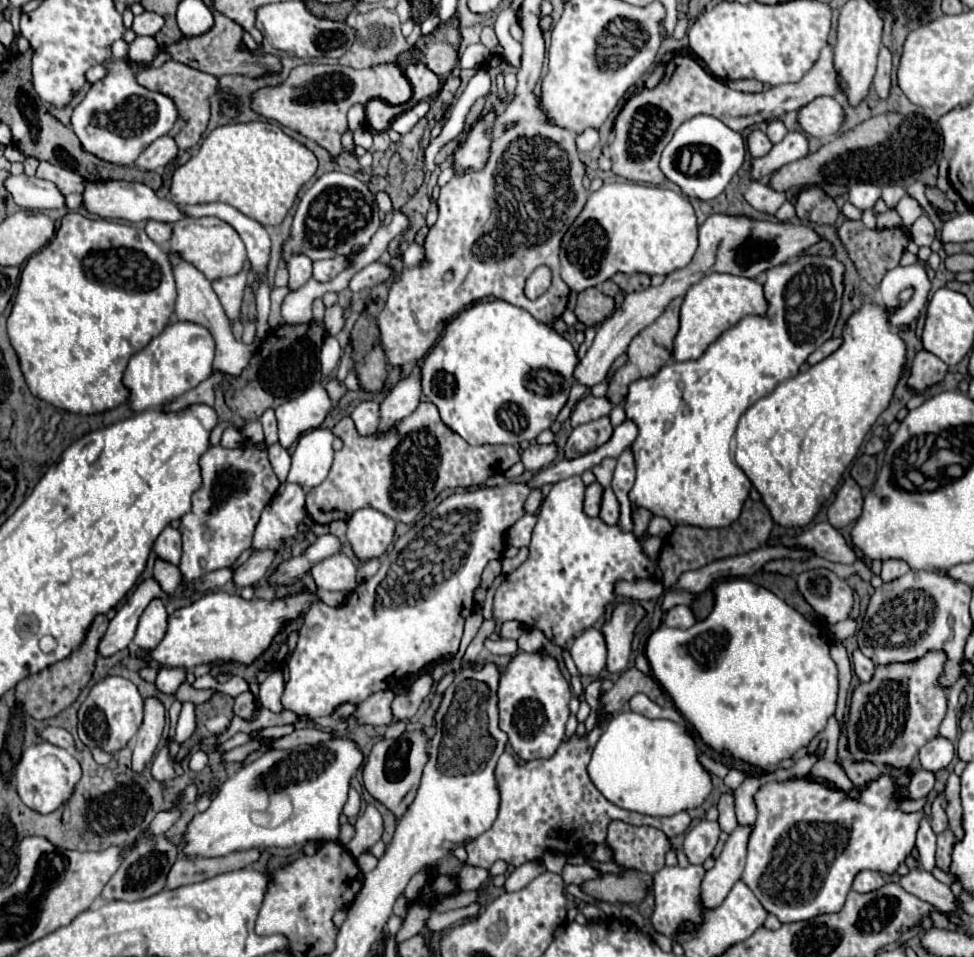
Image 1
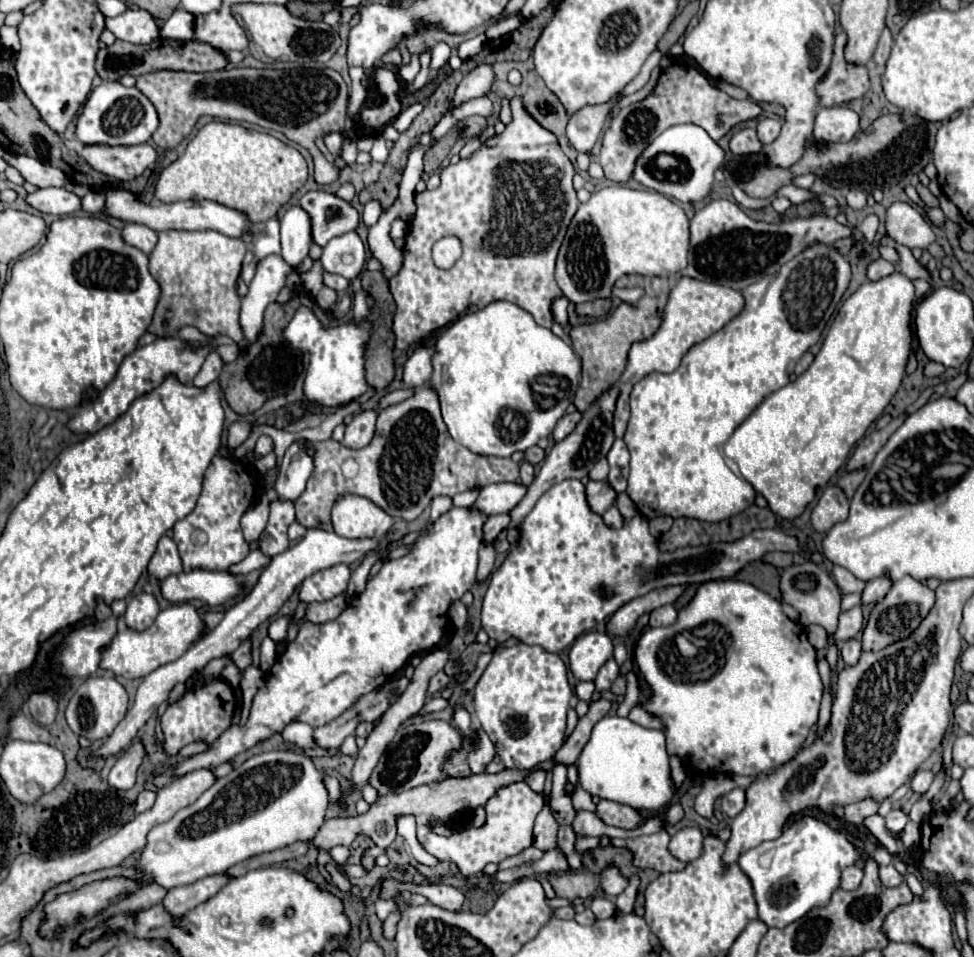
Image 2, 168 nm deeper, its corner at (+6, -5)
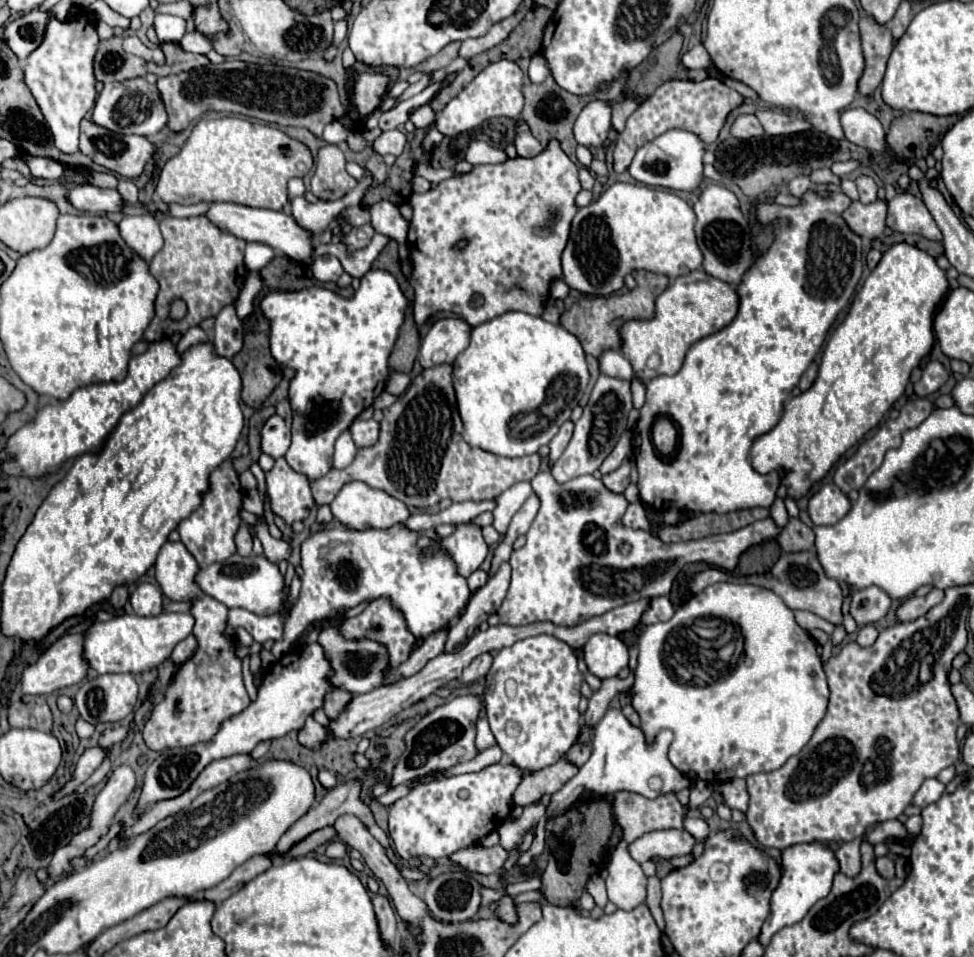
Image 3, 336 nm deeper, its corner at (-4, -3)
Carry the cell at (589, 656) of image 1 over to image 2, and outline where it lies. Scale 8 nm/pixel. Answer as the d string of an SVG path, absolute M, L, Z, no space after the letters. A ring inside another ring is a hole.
M603 632L579 636L569 652L569 668L577 680L595 680L599 668L613 658L613 642Z

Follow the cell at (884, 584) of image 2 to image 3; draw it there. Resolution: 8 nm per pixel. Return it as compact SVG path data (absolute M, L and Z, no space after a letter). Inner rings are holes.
M869 586L865 590L855 590L853 592L853 600L851 600L851 614L857 620L859 626L877 622L879 618L883 618L887 614L887 610L891 608L893 600L889 598L889 594L885 590L881 590L879 586Z

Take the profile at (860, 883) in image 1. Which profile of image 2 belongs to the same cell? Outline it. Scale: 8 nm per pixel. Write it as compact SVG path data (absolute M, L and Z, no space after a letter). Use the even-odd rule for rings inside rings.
M847 866L841 872L841 888L843 890L855 890L861 884L861 878L863 878L861 866Z

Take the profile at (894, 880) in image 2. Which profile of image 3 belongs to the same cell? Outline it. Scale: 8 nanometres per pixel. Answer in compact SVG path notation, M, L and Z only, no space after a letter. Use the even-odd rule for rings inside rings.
M889 856L877 858L877 872L879 872L883 878L895 878L895 862L893 862Z

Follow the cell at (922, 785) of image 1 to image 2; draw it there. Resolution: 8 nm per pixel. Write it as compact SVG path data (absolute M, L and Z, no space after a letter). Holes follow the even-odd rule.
M893 808L887 816L885 816L885 828L889 830L889 834L897 840L897 844L901 844L901 838L899 838L899 834L903 832L903 828L905 828L905 824L907 824L907 816L903 814L903 810L899 810L899 808Z

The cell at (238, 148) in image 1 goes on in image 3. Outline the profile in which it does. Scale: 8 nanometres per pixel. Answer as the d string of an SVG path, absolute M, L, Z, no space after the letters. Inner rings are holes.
M239 118L199 120L181 152L163 166L155 192L167 204L177 202L189 206L219 200L281 210L287 202L289 178L303 178L311 168L311 150L273 126L251 124Z

